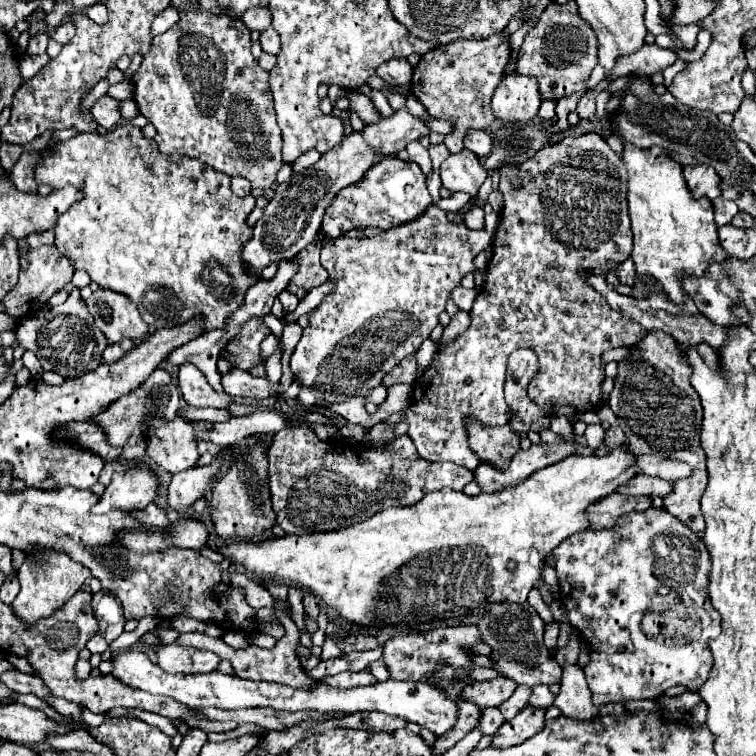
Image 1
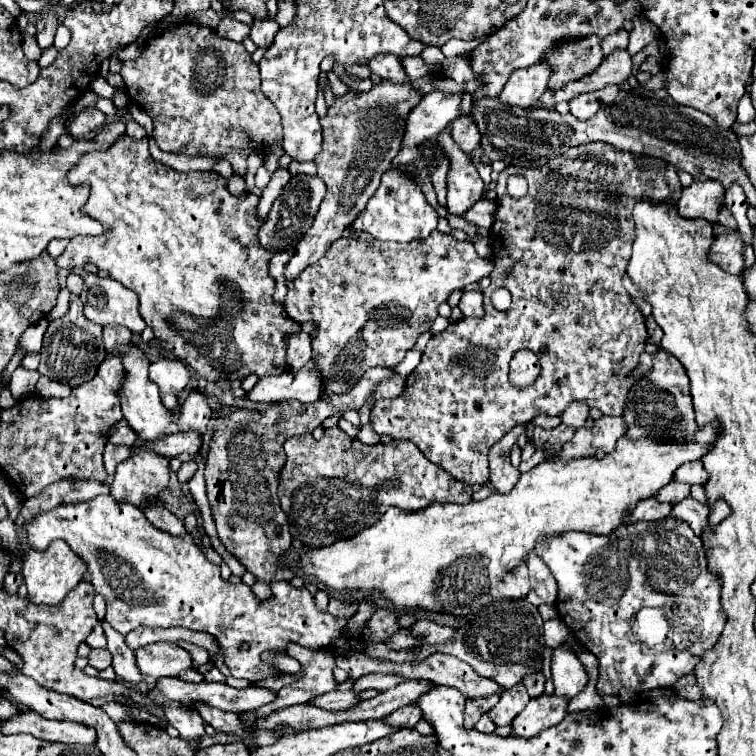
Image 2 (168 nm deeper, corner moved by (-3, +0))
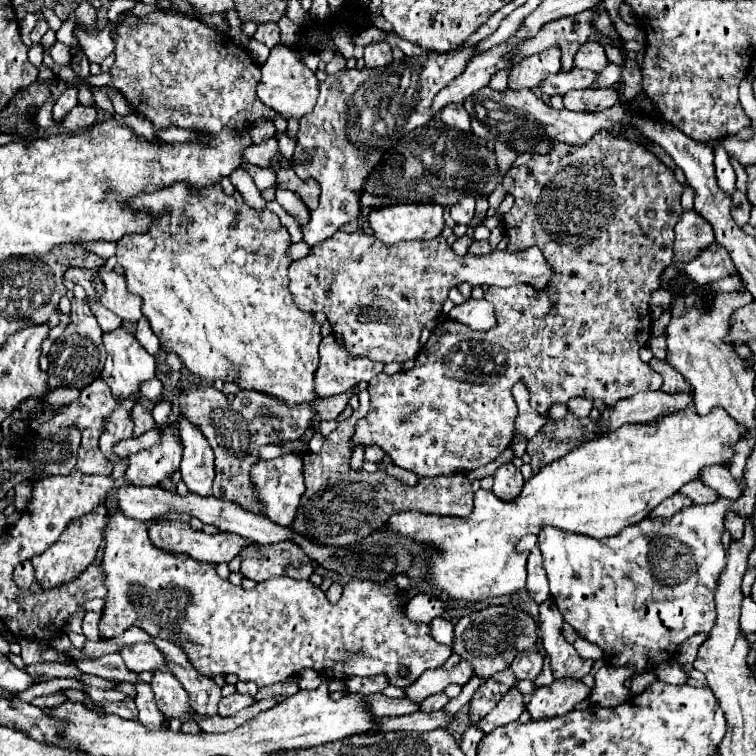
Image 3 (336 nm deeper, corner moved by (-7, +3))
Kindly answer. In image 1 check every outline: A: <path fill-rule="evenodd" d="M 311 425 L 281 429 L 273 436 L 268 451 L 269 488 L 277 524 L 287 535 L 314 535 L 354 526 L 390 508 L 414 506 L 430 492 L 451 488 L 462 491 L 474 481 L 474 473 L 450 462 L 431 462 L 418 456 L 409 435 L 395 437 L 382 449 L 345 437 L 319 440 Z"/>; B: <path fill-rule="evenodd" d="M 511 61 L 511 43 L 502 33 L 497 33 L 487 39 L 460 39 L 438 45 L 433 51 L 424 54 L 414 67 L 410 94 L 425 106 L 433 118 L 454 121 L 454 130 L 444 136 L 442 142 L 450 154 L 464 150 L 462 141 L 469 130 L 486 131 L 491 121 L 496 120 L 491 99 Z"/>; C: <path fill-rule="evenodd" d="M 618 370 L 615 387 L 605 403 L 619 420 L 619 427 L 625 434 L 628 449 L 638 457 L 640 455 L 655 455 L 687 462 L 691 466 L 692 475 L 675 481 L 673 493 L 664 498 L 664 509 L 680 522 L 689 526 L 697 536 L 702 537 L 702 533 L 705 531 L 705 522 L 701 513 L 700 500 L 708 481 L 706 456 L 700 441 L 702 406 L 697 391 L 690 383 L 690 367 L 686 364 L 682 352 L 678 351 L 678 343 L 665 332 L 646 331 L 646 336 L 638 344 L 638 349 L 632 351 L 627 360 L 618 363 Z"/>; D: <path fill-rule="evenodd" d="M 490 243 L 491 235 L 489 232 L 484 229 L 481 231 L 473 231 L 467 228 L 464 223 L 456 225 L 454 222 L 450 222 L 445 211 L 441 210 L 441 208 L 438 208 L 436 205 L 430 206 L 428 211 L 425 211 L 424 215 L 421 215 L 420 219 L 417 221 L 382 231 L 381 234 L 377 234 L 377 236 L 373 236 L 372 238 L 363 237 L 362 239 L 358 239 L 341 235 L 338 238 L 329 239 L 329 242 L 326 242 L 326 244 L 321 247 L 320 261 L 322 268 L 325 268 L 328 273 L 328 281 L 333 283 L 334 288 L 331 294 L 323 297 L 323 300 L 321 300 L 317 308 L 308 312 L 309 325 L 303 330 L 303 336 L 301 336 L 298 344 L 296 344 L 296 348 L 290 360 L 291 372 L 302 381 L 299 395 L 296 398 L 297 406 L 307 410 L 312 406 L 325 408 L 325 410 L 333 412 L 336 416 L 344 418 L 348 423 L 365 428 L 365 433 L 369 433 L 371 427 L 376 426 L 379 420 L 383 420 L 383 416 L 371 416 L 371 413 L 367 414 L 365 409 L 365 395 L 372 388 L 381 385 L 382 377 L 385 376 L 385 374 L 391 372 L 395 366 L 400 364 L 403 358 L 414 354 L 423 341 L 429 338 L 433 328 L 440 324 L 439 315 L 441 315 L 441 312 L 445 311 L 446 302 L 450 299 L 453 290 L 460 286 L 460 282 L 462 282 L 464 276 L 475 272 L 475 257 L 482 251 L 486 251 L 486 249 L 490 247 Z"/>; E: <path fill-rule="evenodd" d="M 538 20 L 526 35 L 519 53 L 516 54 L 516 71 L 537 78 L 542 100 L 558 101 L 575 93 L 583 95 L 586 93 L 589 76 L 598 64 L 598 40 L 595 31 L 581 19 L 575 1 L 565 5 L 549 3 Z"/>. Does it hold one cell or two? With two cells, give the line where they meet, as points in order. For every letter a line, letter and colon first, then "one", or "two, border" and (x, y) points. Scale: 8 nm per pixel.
A: one
B: one
C: one
D: one
E: one

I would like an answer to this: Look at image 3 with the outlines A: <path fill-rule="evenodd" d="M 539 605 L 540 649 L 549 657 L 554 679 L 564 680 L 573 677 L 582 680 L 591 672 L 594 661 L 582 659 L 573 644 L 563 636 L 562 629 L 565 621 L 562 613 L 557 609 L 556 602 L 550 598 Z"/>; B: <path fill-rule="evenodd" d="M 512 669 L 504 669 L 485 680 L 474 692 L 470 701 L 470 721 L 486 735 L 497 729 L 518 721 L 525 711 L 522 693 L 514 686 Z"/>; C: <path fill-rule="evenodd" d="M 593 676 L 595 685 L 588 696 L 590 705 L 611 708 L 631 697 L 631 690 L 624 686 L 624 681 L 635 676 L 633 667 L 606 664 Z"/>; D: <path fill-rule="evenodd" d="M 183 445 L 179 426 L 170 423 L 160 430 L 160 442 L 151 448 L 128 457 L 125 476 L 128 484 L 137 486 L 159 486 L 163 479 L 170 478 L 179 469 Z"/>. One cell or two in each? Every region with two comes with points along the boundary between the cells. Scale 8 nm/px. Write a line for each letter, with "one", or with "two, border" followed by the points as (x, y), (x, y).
A: one
B: two, border (513, 685), (493, 708), (475, 724)
C: one
D: one

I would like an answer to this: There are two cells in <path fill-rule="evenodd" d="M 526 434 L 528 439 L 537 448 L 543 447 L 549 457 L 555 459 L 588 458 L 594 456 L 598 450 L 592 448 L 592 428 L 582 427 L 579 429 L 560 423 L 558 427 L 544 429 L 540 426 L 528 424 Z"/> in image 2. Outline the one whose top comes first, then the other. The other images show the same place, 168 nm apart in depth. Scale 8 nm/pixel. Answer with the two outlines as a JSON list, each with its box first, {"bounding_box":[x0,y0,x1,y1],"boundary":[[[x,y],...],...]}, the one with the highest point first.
[{"bounding_box":[526,423,576,457],"boundary":[[[560,423],[558,427],[551,429],[544,429],[540,426],[532,426],[528,424],[526,434],[528,439],[535,444],[537,448],[543,447],[549,457],[554,456],[555,453],[560,452],[561,446],[566,444],[576,433],[576,429]]]},{"bounding_box":[553,427,598,460],"boundary":[[[582,427],[576,429],[574,437],[561,446],[560,452],[555,453],[553,458],[577,460],[594,456],[598,450],[592,448],[592,438],[594,438],[594,436],[592,436],[590,430],[592,430],[592,428]]]}]

